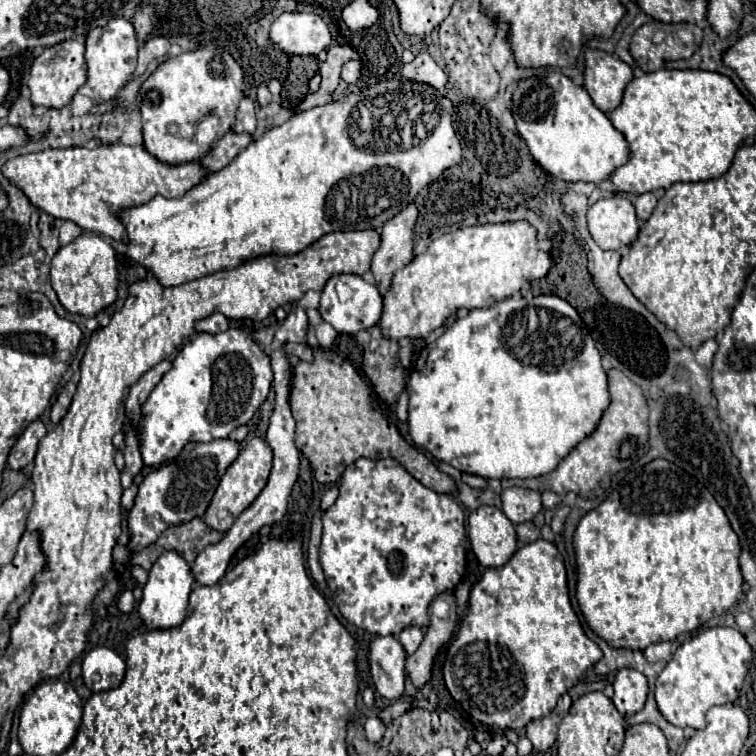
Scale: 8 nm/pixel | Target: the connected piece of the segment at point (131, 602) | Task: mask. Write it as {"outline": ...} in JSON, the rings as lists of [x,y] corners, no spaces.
{"outline":[[[125,590],[125,592],[119,596],[117,606],[119,606],[119,610],[121,610],[121,612],[131,614],[131,612],[133,612],[133,608],[135,608],[135,598],[133,598],[133,592]]]}

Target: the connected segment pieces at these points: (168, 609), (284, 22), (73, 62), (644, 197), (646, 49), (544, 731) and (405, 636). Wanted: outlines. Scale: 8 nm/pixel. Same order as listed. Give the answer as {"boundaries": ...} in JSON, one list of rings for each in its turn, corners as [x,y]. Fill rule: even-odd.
{"boundaries":[[[[177,550],[163,552],[153,568],[149,570],[149,580],[143,588],[143,600],[139,602],[139,616],[149,628],[173,628],[179,626],[185,620],[187,612],[187,600],[193,586],[193,572],[191,566],[185,562],[183,554]]],[[[285,12],[271,26],[271,44],[285,54],[317,56],[331,46],[331,30],[313,12]]],[[[67,40],[65,50],[67,50],[67,56],[57,56],[57,52],[59,52],[57,46],[45,48],[45,52],[41,56],[37,56],[35,62],[31,64],[27,86],[31,90],[33,106],[45,106],[45,108],[59,110],[59,108],[67,106],[73,100],[75,92],[85,84],[85,80],[87,80],[87,64],[83,58],[85,46],[79,44],[77,40]]],[[[651,192],[641,194],[641,196],[635,200],[635,210],[637,210],[639,222],[645,222],[645,220],[651,216],[651,212],[653,212],[655,206],[657,206],[657,198],[655,198]]],[[[651,20],[633,34],[629,52],[643,72],[655,72],[671,60],[689,58],[699,48],[701,36],[703,32],[695,24],[663,24]],[[679,30],[693,32],[693,42],[681,42]]],[[[553,710],[549,716],[531,720],[527,724],[527,738],[531,740],[531,744],[535,746],[535,750],[545,752],[547,748],[553,746],[553,742],[557,738],[559,724],[561,724],[561,714],[557,710]]],[[[409,626],[409,628],[405,628],[399,634],[399,642],[403,644],[403,648],[405,648],[407,654],[413,654],[419,648],[421,640],[423,640],[423,630],[417,628],[417,626]]]]}

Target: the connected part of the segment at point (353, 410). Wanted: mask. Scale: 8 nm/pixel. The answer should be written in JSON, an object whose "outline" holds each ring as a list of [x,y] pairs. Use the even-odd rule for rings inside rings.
{"outline":[[[309,346],[313,352],[313,362],[301,360],[291,370],[291,392],[289,406],[293,418],[297,422],[295,444],[309,460],[315,480],[321,484],[333,484],[347,466],[351,466],[359,458],[397,460],[415,480],[423,486],[449,494],[455,492],[453,478],[445,476],[429,458],[409,446],[395,426],[389,426],[383,412],[377,408],[371,396],[369,384],[357,374],[357,370],[341,356],[321,346]],[[429,464],[431,464],[431,480],[429,480]]]}

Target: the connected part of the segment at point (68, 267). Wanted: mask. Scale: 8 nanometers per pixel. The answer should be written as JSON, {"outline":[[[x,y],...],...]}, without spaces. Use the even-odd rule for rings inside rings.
{"outline":[[[79,236],[71,244],[57,250],[51,262],[51,284],[61,306],[71,314],[93,318],[99,310],[117,298],[117,258],[115,250],[103,236]]]}

